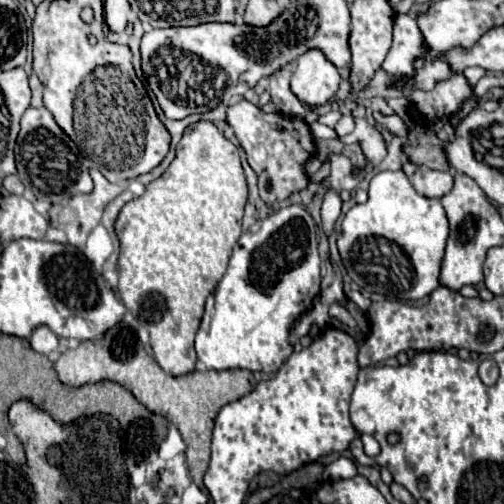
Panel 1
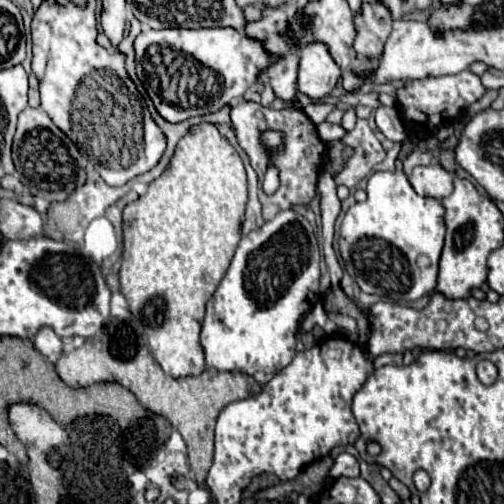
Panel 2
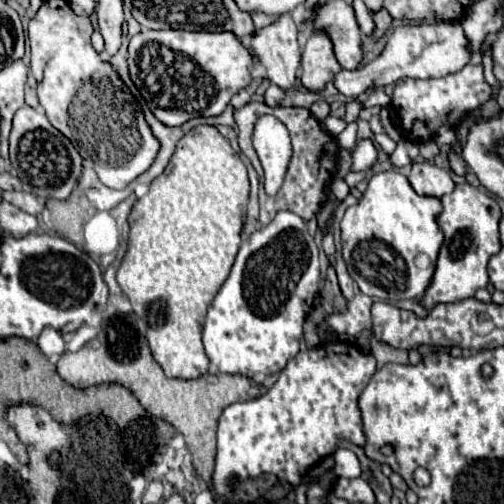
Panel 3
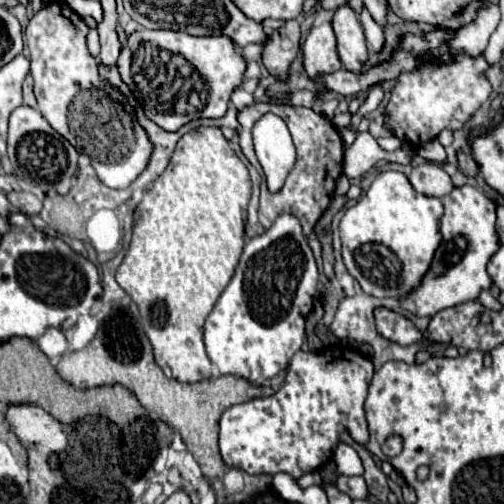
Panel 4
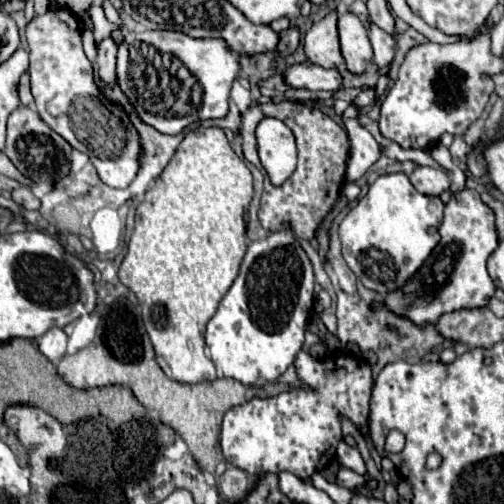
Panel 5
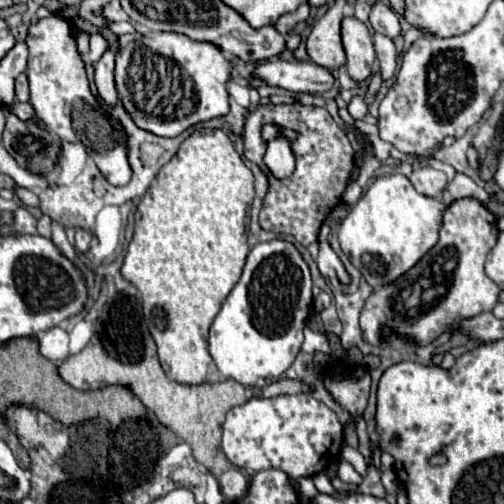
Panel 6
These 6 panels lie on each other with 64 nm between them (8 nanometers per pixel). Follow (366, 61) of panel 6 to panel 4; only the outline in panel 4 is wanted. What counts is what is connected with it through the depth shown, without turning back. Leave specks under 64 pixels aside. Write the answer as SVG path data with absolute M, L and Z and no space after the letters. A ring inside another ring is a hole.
M342 4L334 10L332 30L336 34L338 56L342 66L346 70L360 72L364 62L368 60L368 50L366 50L366 40L358 16L348 4Z

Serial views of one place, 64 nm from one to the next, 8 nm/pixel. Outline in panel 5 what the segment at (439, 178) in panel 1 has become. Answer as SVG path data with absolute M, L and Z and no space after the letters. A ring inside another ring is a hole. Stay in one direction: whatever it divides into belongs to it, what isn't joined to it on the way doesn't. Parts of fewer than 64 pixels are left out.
M418 166L410 182L414 188L426 196L440 196L442 192L450 190L450 176L444 168L430 168L430 166Z

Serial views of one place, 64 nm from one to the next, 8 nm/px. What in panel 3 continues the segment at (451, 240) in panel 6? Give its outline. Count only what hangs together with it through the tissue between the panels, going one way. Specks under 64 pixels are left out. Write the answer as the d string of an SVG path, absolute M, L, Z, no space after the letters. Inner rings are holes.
M456 184L454 192L442 198L442 206L444 210L438 218L438 224L444 232L444 244L438 254L432 284L424 294L426 308L432 308L438 302L466 300L472 298L478 288L486 288L488 284L486 264L490 256L494 256L502 248L498 230L502 212L494 198L480 192L472 184Z

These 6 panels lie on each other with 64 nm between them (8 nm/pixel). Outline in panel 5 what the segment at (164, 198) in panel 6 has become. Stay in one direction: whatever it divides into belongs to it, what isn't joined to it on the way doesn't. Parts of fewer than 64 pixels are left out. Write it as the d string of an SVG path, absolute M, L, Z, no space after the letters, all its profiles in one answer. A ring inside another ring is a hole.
M200 126L184 136L176 154L136 208L136 226L118 270L118 278L136 296L142 308L144 328L156 350L156 362L170 380L198 384L216 378L214 364L204 350L204 330L224 292L232 286L240 260L244 258L244 212L250 204L252 192L252 174L230 148L226 134L220 128Z

